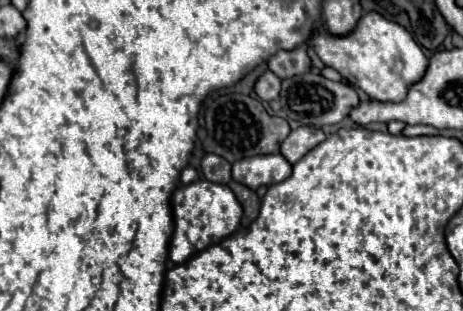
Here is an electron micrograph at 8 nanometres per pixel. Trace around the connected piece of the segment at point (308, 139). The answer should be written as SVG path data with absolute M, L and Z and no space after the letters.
M300 126L288 134L288 138L280 144L280 154L290 162L298 162L304 154L308 154L314 146L318 146L324 140L324 132L320 128L312 126Z

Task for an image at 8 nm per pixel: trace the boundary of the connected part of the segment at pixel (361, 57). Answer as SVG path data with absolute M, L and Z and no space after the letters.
M378 12L364 14L362 22L358 22L358 30L354 30L354 34L350 34L350 38L334 38L334 36L318 32L310 40L310 46L316 48L318 56L324 60L324 64L328 64L330 68L336 68L344 78L348 78L354 86L364 90L368 94L368 98L372 98L376 102L400 102L400 100L404 100L408 90L422 80L422 76L428 68L428 60L426 60L422 48L414 42L414 38L400 24L386 20Z

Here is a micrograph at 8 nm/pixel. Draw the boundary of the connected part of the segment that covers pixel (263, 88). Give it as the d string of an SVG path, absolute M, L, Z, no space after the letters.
M270 70L268 72L264 72L262 76L260 76L260 80L256 82L256 94L262 98L262 100L266 100L266 102L270 102L270 100L276 100L278 96L280 96L280 78L278 76L274 76Z

